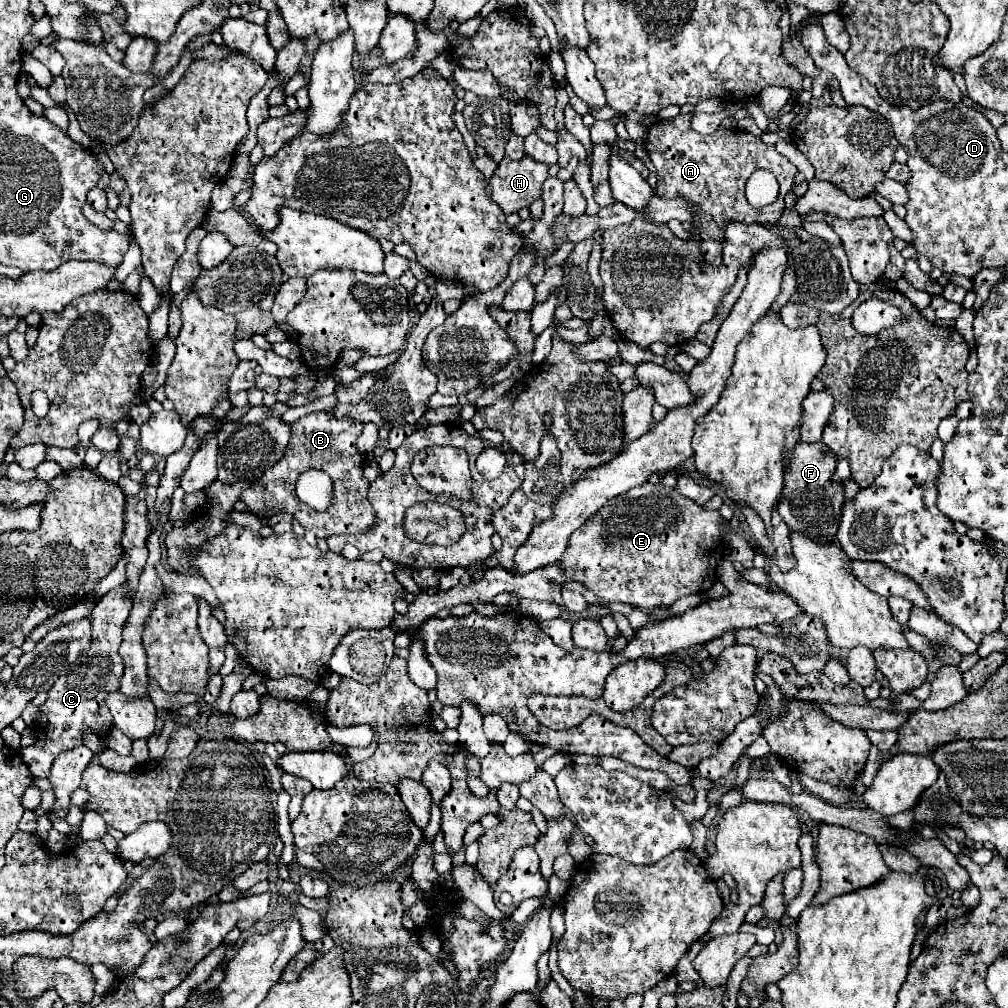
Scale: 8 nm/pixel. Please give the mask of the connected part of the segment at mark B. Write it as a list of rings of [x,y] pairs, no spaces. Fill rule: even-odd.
[[[316,412],[292,422],[290,428],[292,428],[292,438],[288,442],[288,448],[284,450],[282,460],[278,460],[272,468],[268,468],[268,472],[264,472],[260,480],[252,484],[252,488],[242,492],[240,500],[246,504],[248,512],[262,520],[270,520],[270,516],[278,516],[278,514],[290,514],[306,530],[314,532],[316,538],[368,532],[374,526],[376,512],[366,496],[370,482],[362,474],[364,456],[360,456],[356,450],[356,438],[362,434],[364,426],[350,418],[338,420],[328,412]],[[308,468],[322,470],[332,478],[332,486],[334,486],[332,502],[324,512],[316,512],[308,508],[296,496],[296,480]]]

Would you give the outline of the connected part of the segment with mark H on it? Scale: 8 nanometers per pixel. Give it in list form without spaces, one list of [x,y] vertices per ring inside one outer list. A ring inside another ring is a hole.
[[[504,156],[490,180],[492,200],[502,208],[504,214],[528,208],[534,200],[540,198],[542,184],[546,178],[546,164],[534,162],[528,156],[520,162],[514,162]]]

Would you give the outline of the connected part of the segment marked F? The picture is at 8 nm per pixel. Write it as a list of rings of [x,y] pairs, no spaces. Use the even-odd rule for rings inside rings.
[[[822,442],[796,444],[792,452],[792,462],[784,474],[784,490],[778,506],[778,512],[788,524],[790,532],[800,532],[808,538],[814,538],[820,544],[836,542],[836,528],[840,524],[840,510],[844,506],[844,484],[832,480],[834,468],[836,468],[836,456],[826,444]],[[802,504],[816,504],[816,506],[802,506]]]

